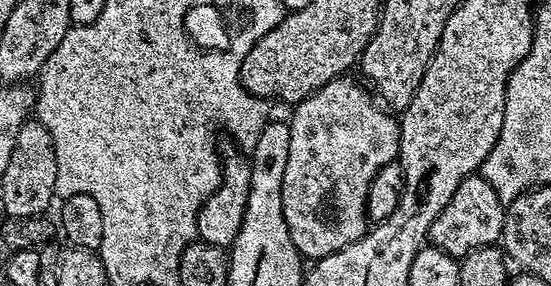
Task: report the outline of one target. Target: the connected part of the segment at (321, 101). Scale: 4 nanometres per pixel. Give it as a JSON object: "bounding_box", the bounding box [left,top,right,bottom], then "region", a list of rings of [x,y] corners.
{"bounding_box":[286,76,400,229],"region":[[[347,76],[338,77],[316,89],[308,97],[295,102],[296,109],[290,116],[288,126],[290,127],[290,155],[287,159],[286,171],[296,171],[296,199],[312,199],[318,201],[320,193],[328,191],[336,181],[338,189],[348,189],[344,199],[340,199],[340,207],[344,205],[354,213],[360,229],[362,223],[370,223],[368,219],[368,192],[372,181],[378,175],[382,167],[393,164],[400,152],[400,123],[371,92],[367,93],[360,85],[348,81]]]}

